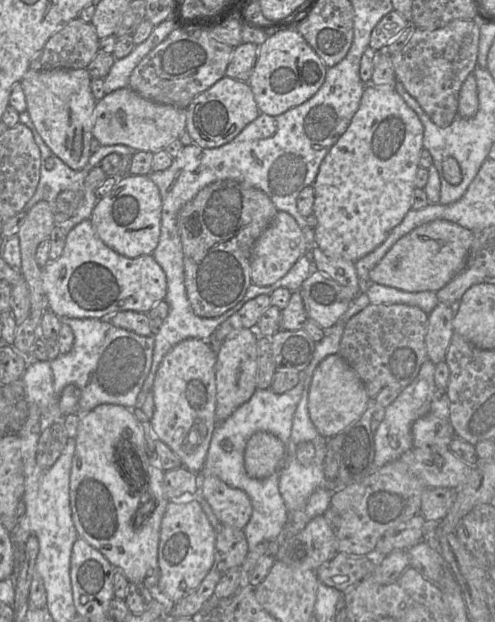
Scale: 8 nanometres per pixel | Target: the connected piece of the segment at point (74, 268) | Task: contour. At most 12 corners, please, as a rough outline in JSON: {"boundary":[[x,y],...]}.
{"boundary":[[90,219],[42,267],[46,309],[107,319],[167,293],[153,255],[128,258]]}

